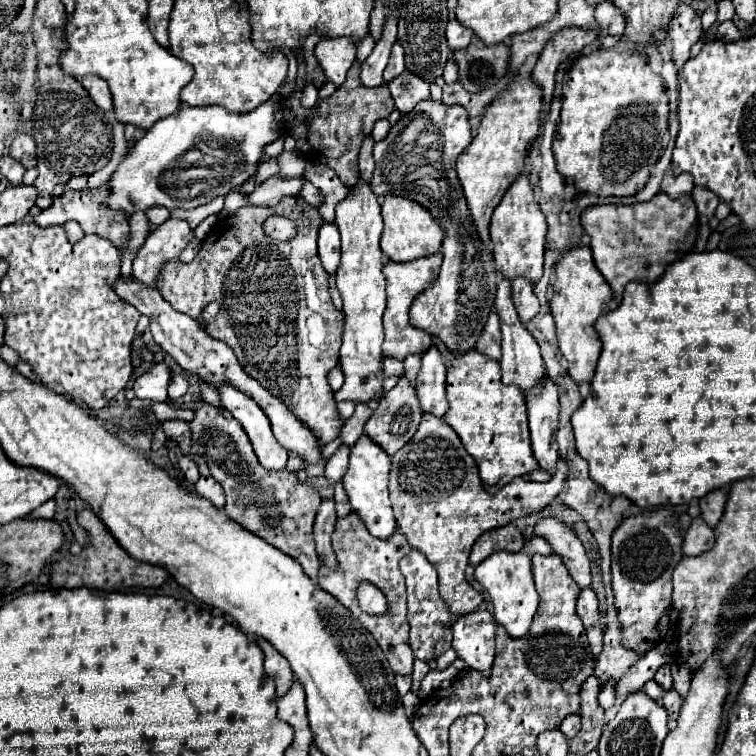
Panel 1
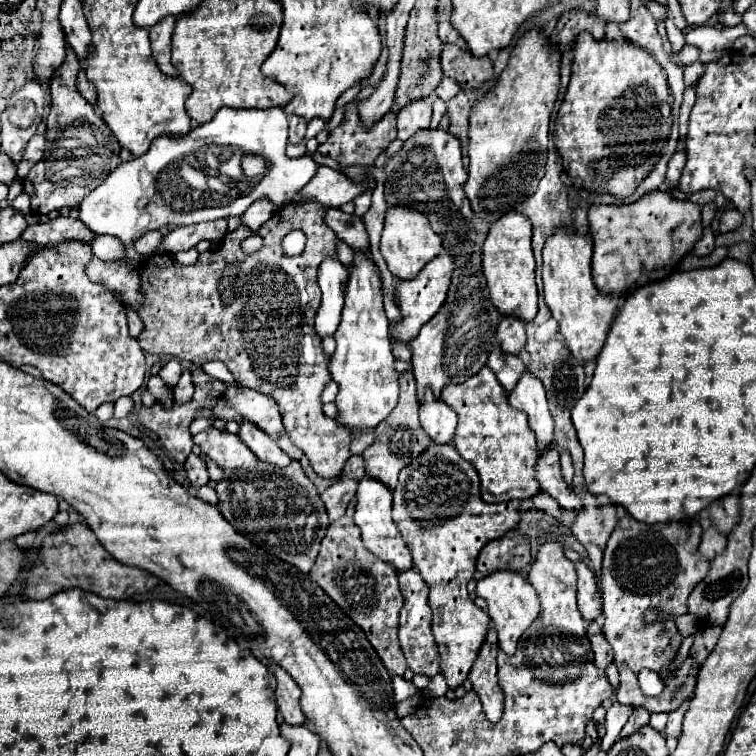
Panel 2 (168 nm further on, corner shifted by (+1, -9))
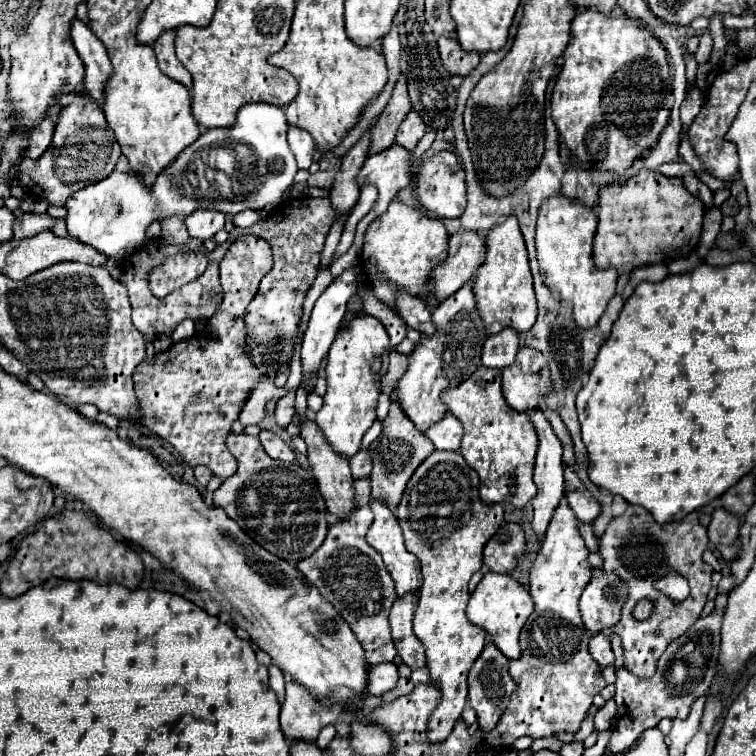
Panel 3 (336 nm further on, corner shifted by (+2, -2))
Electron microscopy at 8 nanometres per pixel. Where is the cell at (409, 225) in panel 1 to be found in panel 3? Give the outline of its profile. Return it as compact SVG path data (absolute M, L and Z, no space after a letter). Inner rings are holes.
M392 200L388 210L378 216L366 230L364 248L360 254L360 264L364 272L364 282L374 288L376 298L396 312L396 294L406 290L410 296L424 296L428 306L438 306L428 280L432 270L442 264L448 256L448 232L442 220L430 218L424 212L406 206L404 202Z

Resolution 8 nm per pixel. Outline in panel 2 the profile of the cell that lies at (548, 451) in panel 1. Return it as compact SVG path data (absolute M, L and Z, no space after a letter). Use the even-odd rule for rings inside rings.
M549 445L539 457L535 465L535 479L539 481L541 489L549 493L563 509L575 511L581 509L581 501L571 493L571 489L565 485L559 469L559 453L555 445Z

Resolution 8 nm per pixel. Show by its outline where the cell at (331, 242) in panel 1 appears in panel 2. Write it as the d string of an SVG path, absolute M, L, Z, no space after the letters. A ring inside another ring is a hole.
M327 257L319 265L317 277L323 299L315 317L315 325L319 337L325 337L325 335L333 335L339 325L343 297L345 297L345 281L349 277L349 271L337 257Z

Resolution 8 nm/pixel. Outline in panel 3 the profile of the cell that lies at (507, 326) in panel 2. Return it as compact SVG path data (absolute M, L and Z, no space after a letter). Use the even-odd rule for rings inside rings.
M504 328L500 334L490 336L482 348L482 366L486 368L508 368L514 364L518 352L518 334L512 328Z

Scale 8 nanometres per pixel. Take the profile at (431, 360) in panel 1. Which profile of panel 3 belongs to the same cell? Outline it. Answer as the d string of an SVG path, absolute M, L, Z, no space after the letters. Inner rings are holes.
M448 412L446 418L442 418L440 422L436 422L436 426L428 428L426 436L432 440L432 444L436 446L436 450L458 452L462 434L464 434L462 424L456 418L452 418L452 414Z

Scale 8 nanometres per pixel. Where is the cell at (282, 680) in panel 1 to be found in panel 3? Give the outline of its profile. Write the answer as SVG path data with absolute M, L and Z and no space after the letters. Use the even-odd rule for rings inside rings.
M288 682L286 700L280 712L282 732L288 742L316 742L320 730L328 724L334 724L344 712L346 710L338 704L324 706L322 702L312 698L304 686Z

